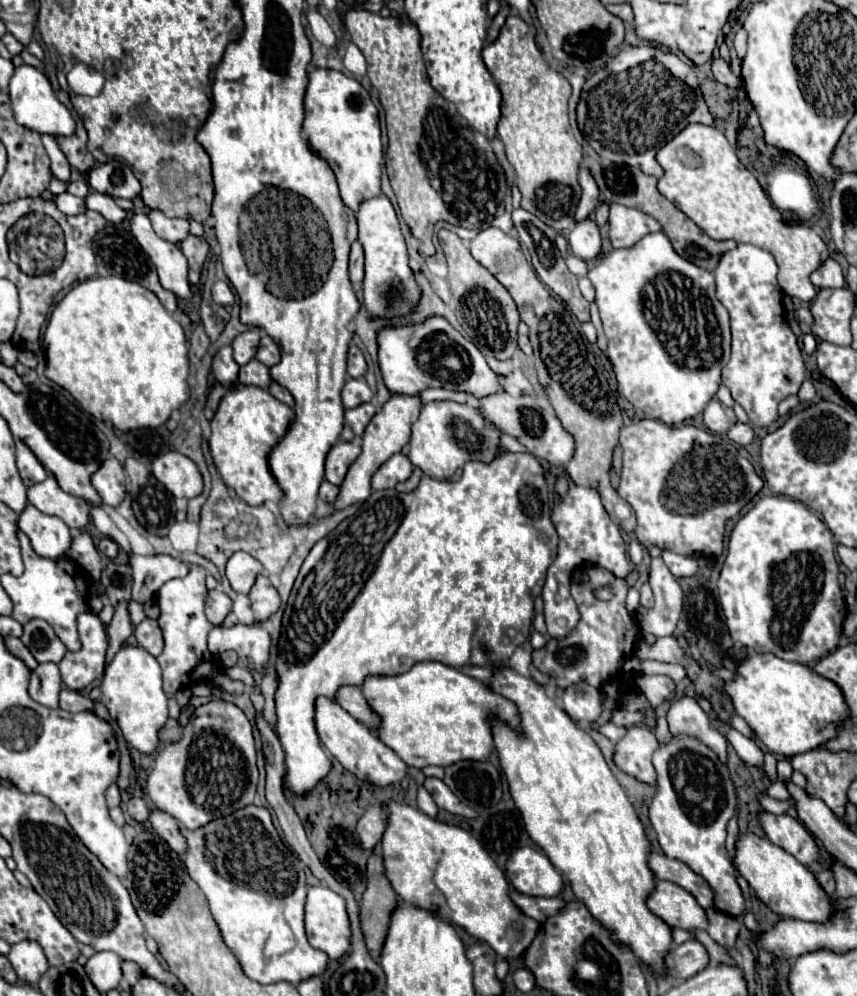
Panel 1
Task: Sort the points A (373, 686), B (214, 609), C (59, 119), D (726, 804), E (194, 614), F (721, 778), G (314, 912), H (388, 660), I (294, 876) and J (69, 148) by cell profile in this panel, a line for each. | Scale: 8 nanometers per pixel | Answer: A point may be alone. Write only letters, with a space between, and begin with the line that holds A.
A
B
C
D F
E
G
H
I
J

